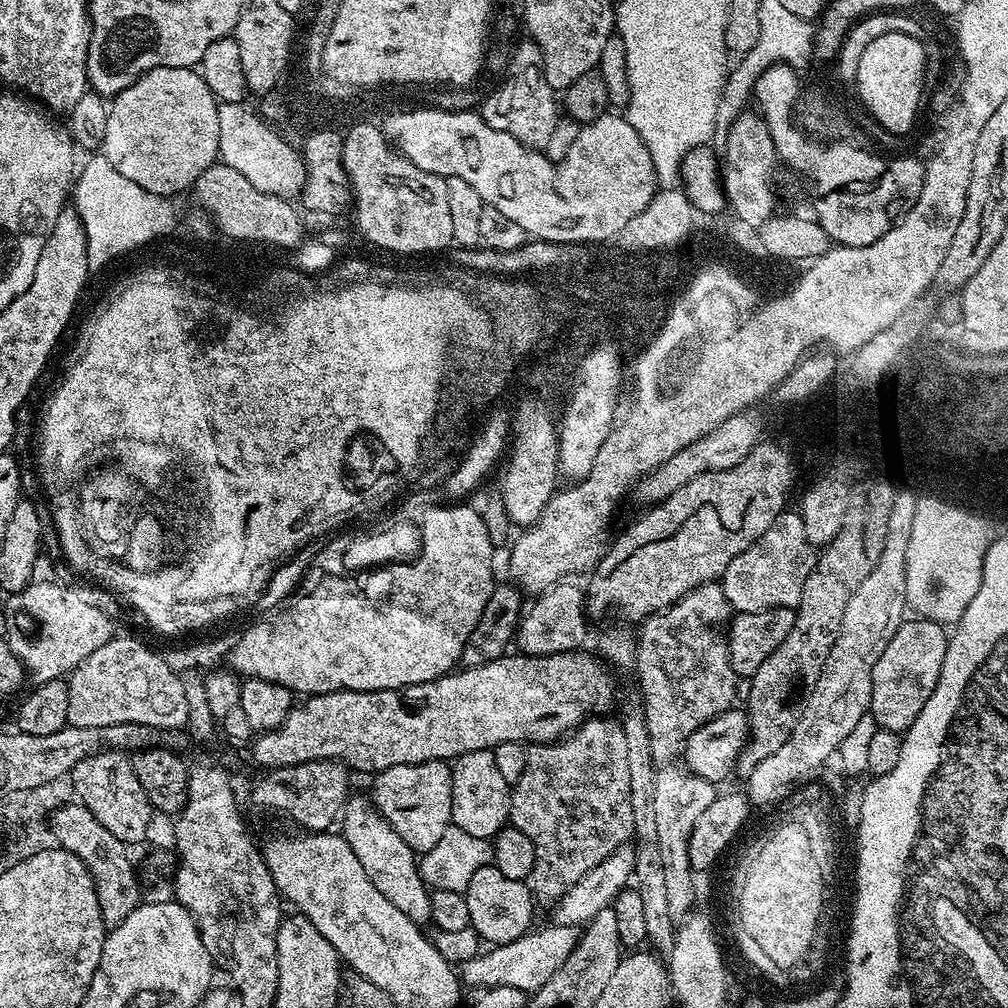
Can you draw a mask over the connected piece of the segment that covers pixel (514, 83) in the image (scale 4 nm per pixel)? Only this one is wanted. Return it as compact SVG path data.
M530 38L524 41L512 52L508 60L508 77L495 89L494 94L488 94L479 105L478 114L494 130L502 130L502 134L510 134L510 138L518 138L528 148L542 150L546 142L554 135L554 126L558 119L557 89L546 82L542 50Z

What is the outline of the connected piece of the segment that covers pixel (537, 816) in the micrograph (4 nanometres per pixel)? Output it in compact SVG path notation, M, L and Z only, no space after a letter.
M589 718L575 732L546 744L527 749L528 757L522 774L511 785L512 801L508 818L511 827L522 830L534 845L534 870L530 877L533 897L541 904L555 905L598 862L618 846L633 839L634 815L630 798L630 767L626 734L619 719Z

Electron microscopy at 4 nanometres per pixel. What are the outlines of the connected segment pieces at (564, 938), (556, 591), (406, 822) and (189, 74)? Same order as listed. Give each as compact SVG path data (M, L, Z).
M551 923L550 926L530 930L518 939L491 947L486 953L468 959L460 966L461 981L468 987L485 990L498 986L515 987L523 992L533 992L543 986L566 962L580 940L581 929L577 925Z
M561 582L539 593L532 605L527 605L516 625L514 644L523 655L549 656L559 652L575 652L583 649L588 640L590 617L586 611L586 592L576 582Z
M431 760L421 764L399 764L375 773L370 799L376 809L390 822L390 826L412 847L416 854L423 854L438 845L442 834L452 824L452 770L445 761Z
M152 68L111 101L102 155L108 159L110 166L114 166L114 170L118 170L118 174L130 178L130 182L138 182L142 190L176 198L179 192L187 188L189 191L196 179L217 163L220 155L217 105L215 94L210 86L206 86L199 71L191 68Z

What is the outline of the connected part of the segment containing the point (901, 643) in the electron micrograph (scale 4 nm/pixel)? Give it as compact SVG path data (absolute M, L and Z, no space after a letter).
M908 618L900 624L874 666L869 711L877 727L899 733L908 730L937 685L947 649L948 632L943 625L923 618Z

